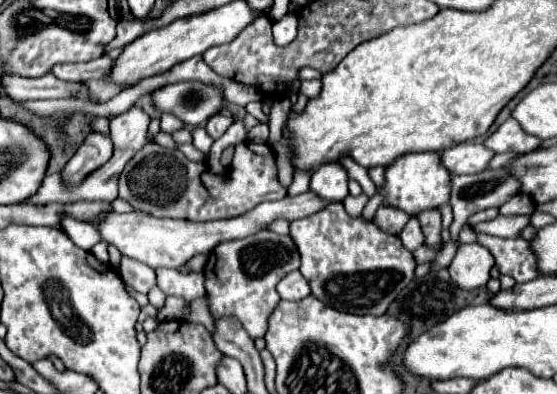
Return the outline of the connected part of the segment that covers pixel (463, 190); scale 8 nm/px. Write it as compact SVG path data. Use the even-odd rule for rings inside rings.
M496 169L476 175L454 175L450 187L450 205L454 211L450 233L452 237L458 237L470 215L488 207L504 205L518 193L520 183L506 169Z

